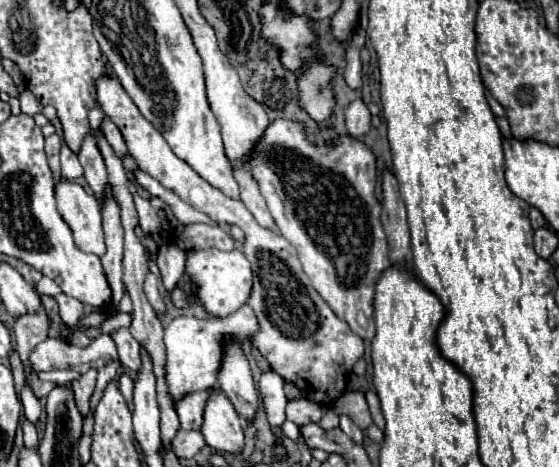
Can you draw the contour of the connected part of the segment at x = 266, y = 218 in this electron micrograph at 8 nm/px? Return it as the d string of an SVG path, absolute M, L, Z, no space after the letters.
M243 166L233 168L233 176L239 184L241 190L241 200L247 206L247 210L257 218L257 222L265 228L275 228L275 222L267 210L267 204L263 202L263 194L259 194L259 186L257 182L251 178L251 172Z

